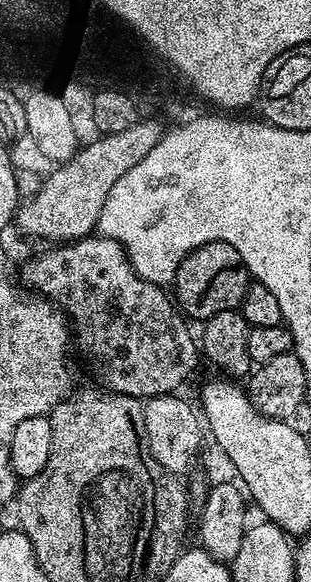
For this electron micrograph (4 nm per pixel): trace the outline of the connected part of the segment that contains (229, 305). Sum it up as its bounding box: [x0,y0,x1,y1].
[172,242,252,322]

